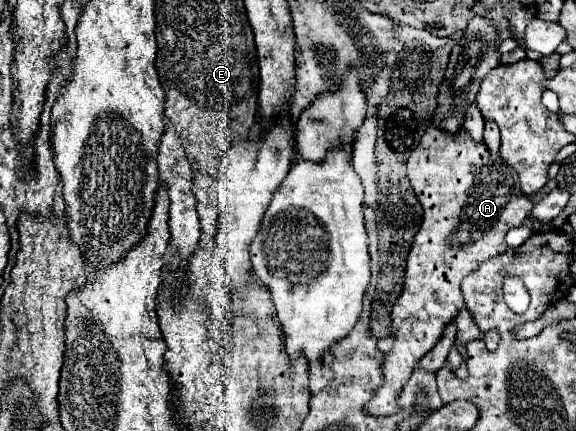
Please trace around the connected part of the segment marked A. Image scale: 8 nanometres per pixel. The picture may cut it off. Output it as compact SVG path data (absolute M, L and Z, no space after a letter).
M427 127L427 131L425 131L425 135L421 137L421 141L419 141L419 145L417 145L417 149L413 149L413 153L409 155L409 159L407 159L407 177L409 177L409 181L411 181L411 187L415 189L415 193L417 193L417 197L419 197L419 201L421 201L421 205L423 205L423 223L421 223L421 229L419 229L419 233L415 235L415 241L413 241L413 247L411 247L411 251L409 251L409 257L407 257L407 269L405 269L405 283L403 283L403 293L401 293L401 297L397 299L397 303L395 303L395 307L393 307L393 313L391 313L391 317L393 317L393 321L391 321L391 327L393 327L393 335L397 337L395 339L395 345L393 345L393 349L385 355L385 363L383 363L383 373L385 373L385 381L383 381L383 385L377 389L377 393L375 393L375 397L371 399L371 403L367 405L367 411L371 413L371 415L393 415L393 413L397 413L399 411L399 407L397 407L397 395L399 395L399 391L401 391L401 387L405 385L405 381L411 377L411 371L417 367L417 363L419 363L419 359L425 355L425 353L429 353L431 351L431 347L435 347L435 343L439 341L439 337L441 337L441 333L443 333L443 329L445 329L445 325L461 311L461 309L465 309L465 301L463 301L463 297L461 297L461 289L459 289L459 283L463 281L463 277L467 277L471 271L475 271L477 267L479 267L479 263L483 263L485 259L489 259L489 257L495 257L495 255L499 255L499 253L503 253L505 249L507 249L507 243L505 243L505 233L509 231L509 229L513 229L513 227L519 227L519 225L523 225L523 221L529 217L529 211L533 209L533 201L521 191L521 187L519 187L519 179L517 179L517 173L513 171L513 167L509 167L507 163L503 163L501 161L501 157L499 155L491 155L489 153L489 149L487 149L487 145L483 143L483 141L473 141L471 137L469 137L469 133L465 133L465 131L459 131L457 135L449 135L445 129L437 129L437 127Z

